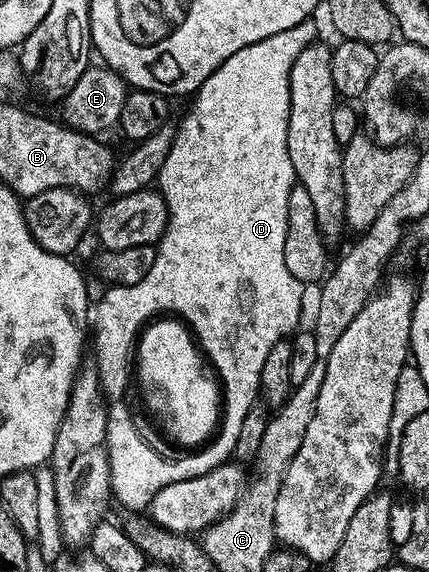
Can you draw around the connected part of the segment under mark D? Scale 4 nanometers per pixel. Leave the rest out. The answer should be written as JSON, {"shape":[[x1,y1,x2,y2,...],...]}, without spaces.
{"shape":[[309,20,294,28,286,28,286,32,278,32,266,40,243,46,201,84,191,99,193,102,188,115,176,126,170,156,166,156,166,164,162,164,160,169,158,189,168,209,168,223,156,246,154,264,150,272,146,272,146,276,138,280,138,284,105,289,108,291,101,296,100,303,97,306,95,303,94,361,100,369,100,382,104,385,104,396,108,400,108,459,112,473,112,491,115,501,129,506,129,511,143,511,162,488,187,478,202,476,216,466,225,465,233,457,232,449,238,440,238,432,242,429,242,420,246,420,246,412,250,412,250,408,257,401,262,364,266,364,270,348,285,341,301,325,300,309,304,306,306,286,305,283,294,280,294,276,290,276,284,255,290,192,293,186,297,185,294,164,290,164,286,136,290,120,290,72,294,68,294,60,298,60,298,52,302,52,302,48,306,48,311,42,317,41,318,34,314,23,315,21]]}

